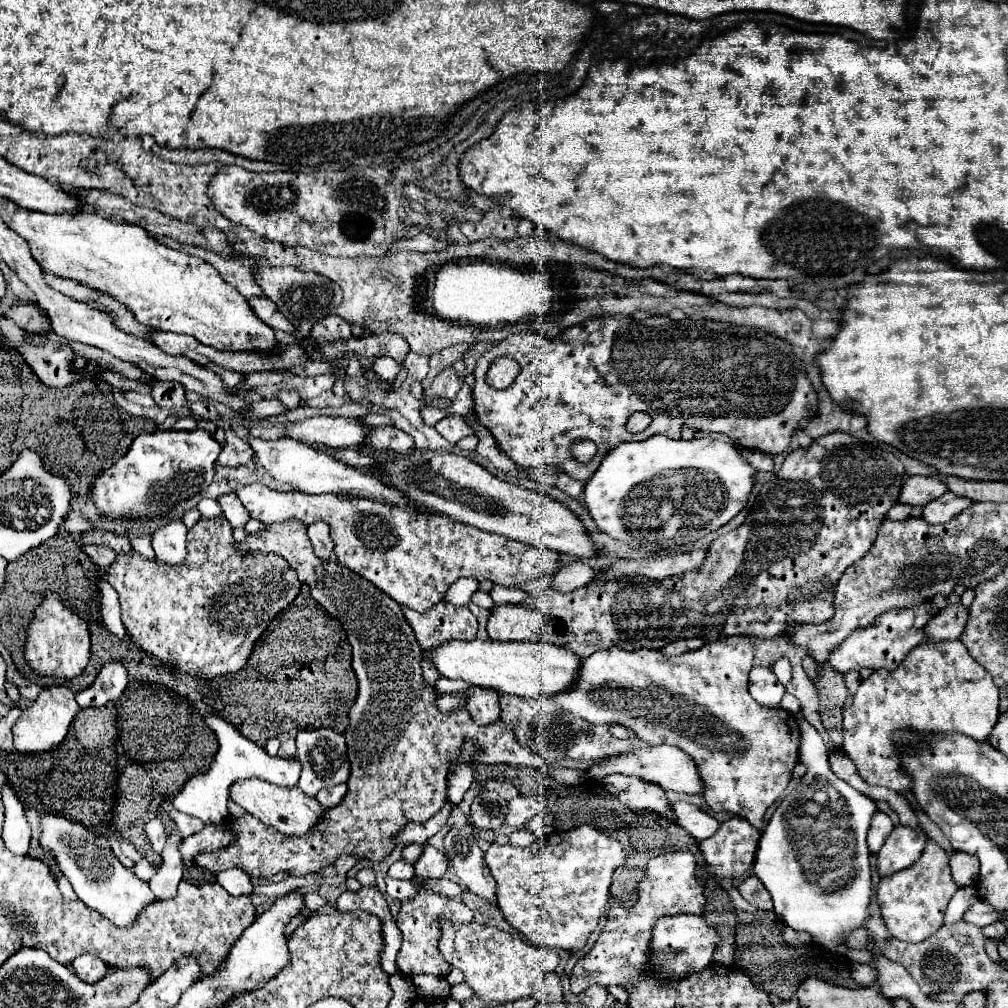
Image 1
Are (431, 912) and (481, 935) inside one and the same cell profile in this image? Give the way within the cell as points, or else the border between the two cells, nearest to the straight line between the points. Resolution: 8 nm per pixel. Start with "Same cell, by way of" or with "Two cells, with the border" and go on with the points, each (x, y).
Two cells, with the border (452, 969), (452, 966), (445, 962), (445, 959), (439, 954), (437, 948), (437, 942), (441, 937), (440, 921), (453, 921), (456, 923), (473, 921)

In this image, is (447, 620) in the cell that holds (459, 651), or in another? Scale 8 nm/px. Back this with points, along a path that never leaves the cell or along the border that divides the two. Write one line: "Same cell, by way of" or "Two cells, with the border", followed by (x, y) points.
Two cells, with the border (424, 651), (434, 650), (436, 649), (436, 647), (442, 646), (442, 643), (447, 643), (453, 640), (471, 641), (476, 639)

